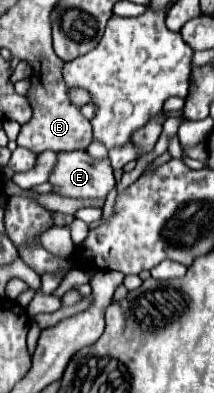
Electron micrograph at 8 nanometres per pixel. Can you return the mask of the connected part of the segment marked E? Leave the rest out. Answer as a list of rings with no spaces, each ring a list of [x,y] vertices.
[[[86,150],[74,152],[58,152],[58,166],[54,166],[54,174],[50,174],[52,192],[68,198],[104,198],[114,186],[114,174],[110,160],[94,160]]]

